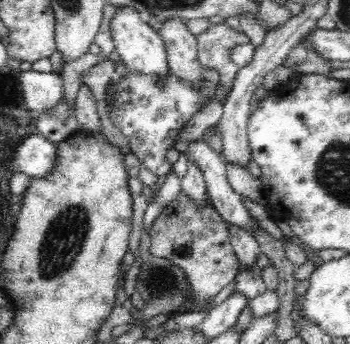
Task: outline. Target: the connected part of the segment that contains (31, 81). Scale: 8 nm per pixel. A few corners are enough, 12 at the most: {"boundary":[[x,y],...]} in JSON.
{"boundary":[[21,71],[23,100],[32,114],[63,95],[63,79],[51,72]]}

